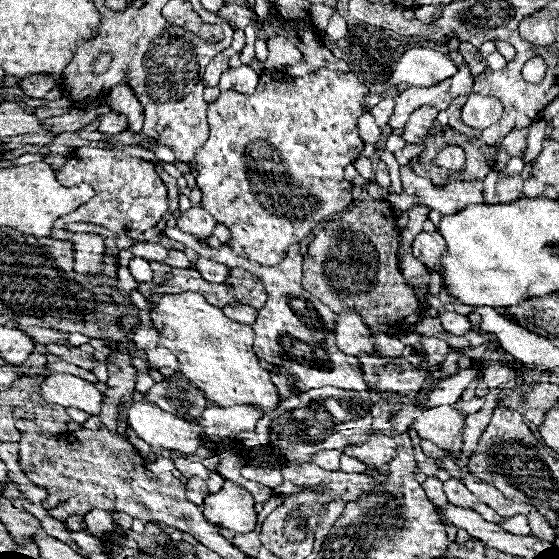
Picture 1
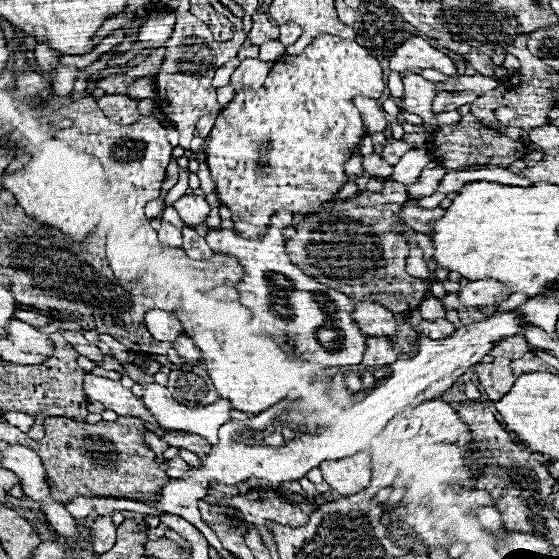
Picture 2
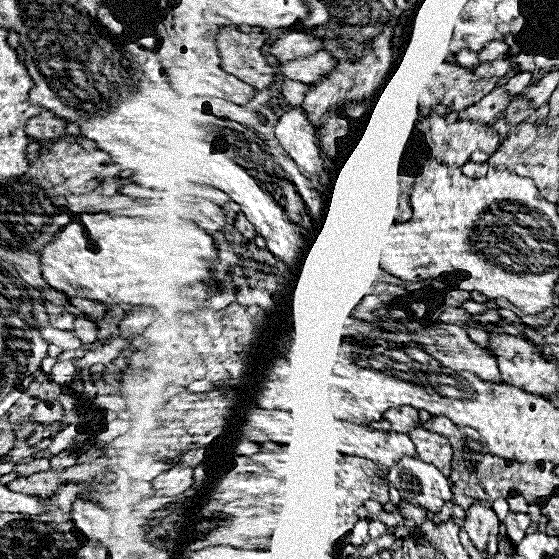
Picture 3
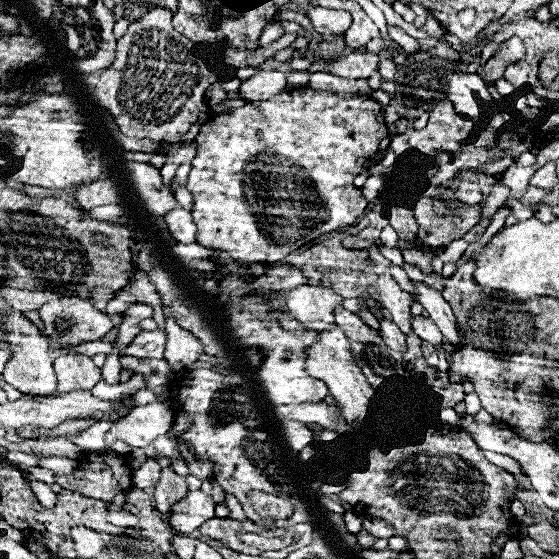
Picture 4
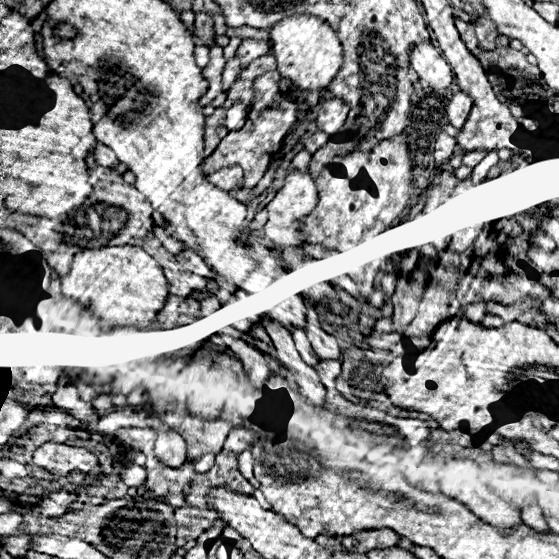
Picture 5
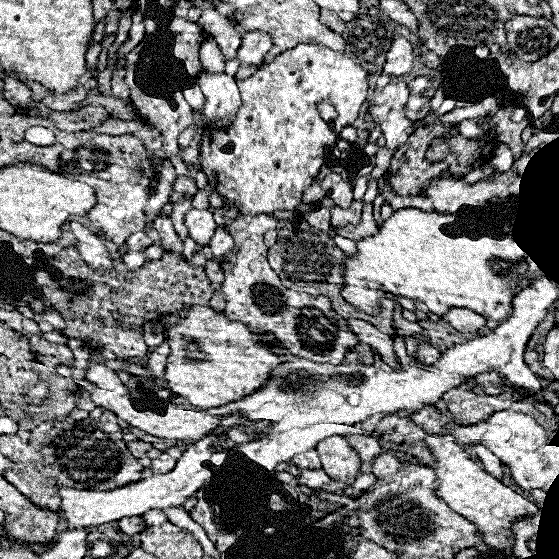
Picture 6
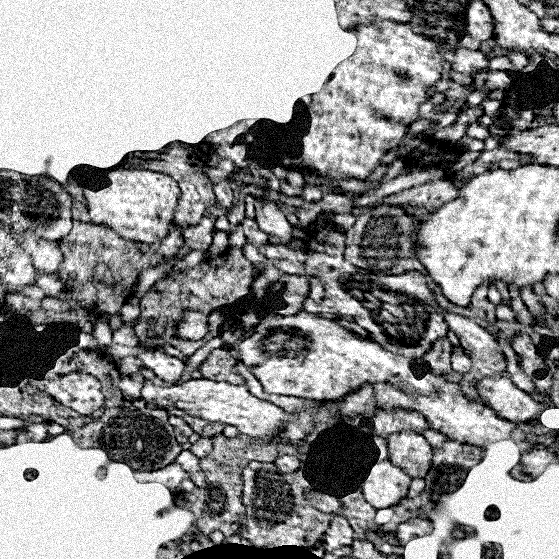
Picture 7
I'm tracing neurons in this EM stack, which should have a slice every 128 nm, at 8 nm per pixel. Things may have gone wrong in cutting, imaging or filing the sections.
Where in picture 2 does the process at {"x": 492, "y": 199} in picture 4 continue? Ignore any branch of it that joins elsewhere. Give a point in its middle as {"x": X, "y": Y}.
{"x": 550, "y": 137}

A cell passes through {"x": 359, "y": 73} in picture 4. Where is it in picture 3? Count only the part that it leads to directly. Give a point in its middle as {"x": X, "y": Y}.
{"x": 298, "y": 45}

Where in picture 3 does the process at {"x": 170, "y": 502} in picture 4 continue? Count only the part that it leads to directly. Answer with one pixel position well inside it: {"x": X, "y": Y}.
{"x": 171, "y": 482}

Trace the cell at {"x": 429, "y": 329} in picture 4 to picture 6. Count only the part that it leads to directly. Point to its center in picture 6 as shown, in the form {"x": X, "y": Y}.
{"x": 463, "y": 321}

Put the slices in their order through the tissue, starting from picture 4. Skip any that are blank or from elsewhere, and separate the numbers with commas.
4, 1, 2, 6, 7, 5, 3

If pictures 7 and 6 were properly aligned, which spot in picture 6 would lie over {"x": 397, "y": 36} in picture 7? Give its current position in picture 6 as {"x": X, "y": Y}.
{"x": 327, "y": 72}

